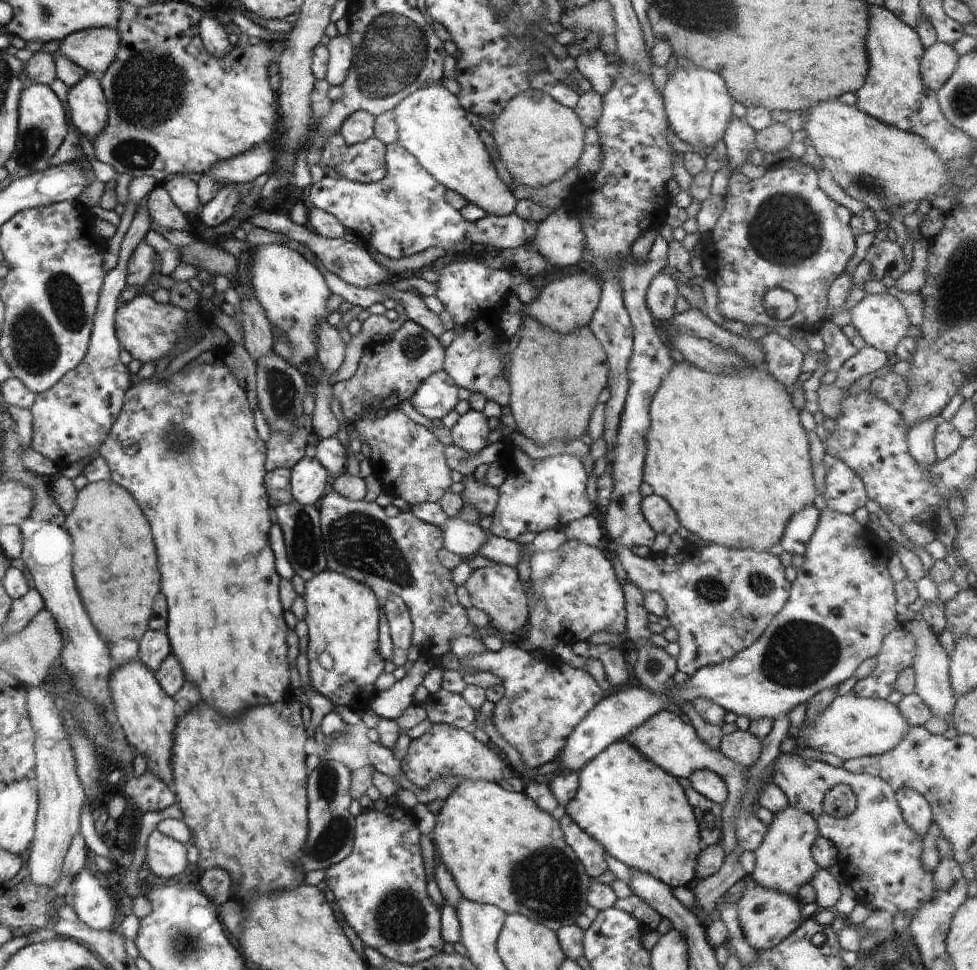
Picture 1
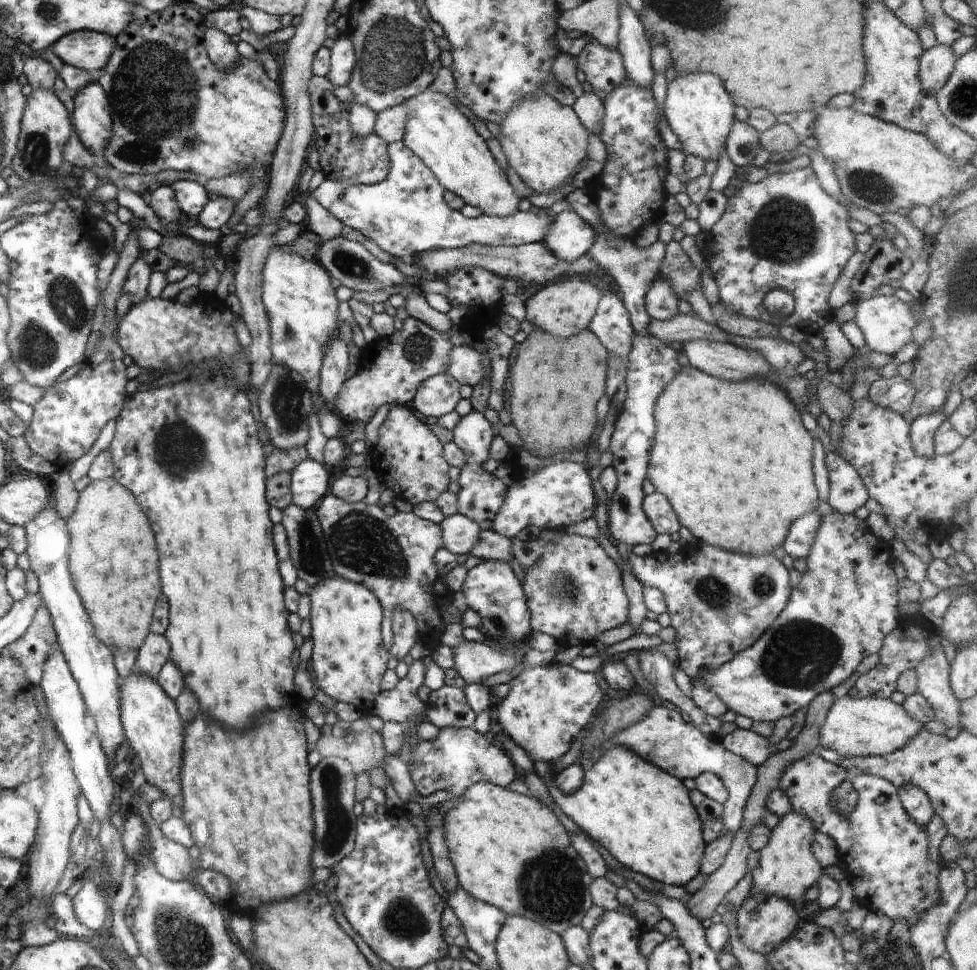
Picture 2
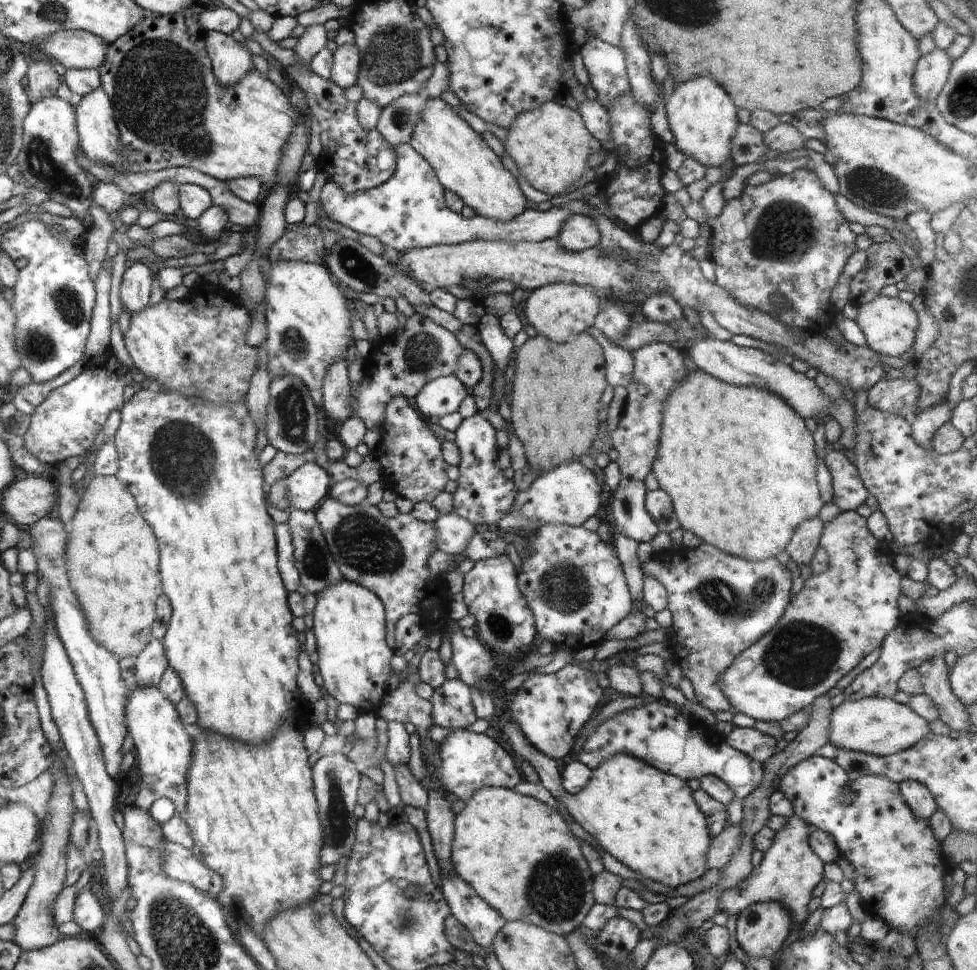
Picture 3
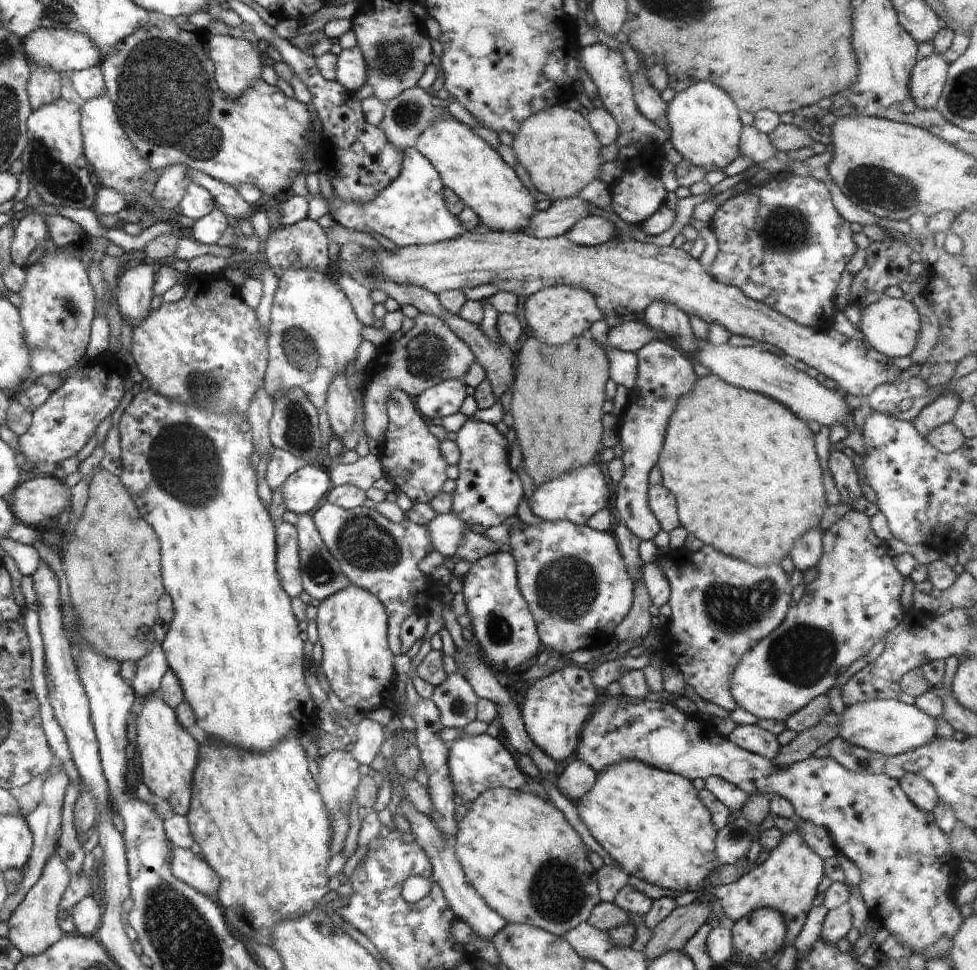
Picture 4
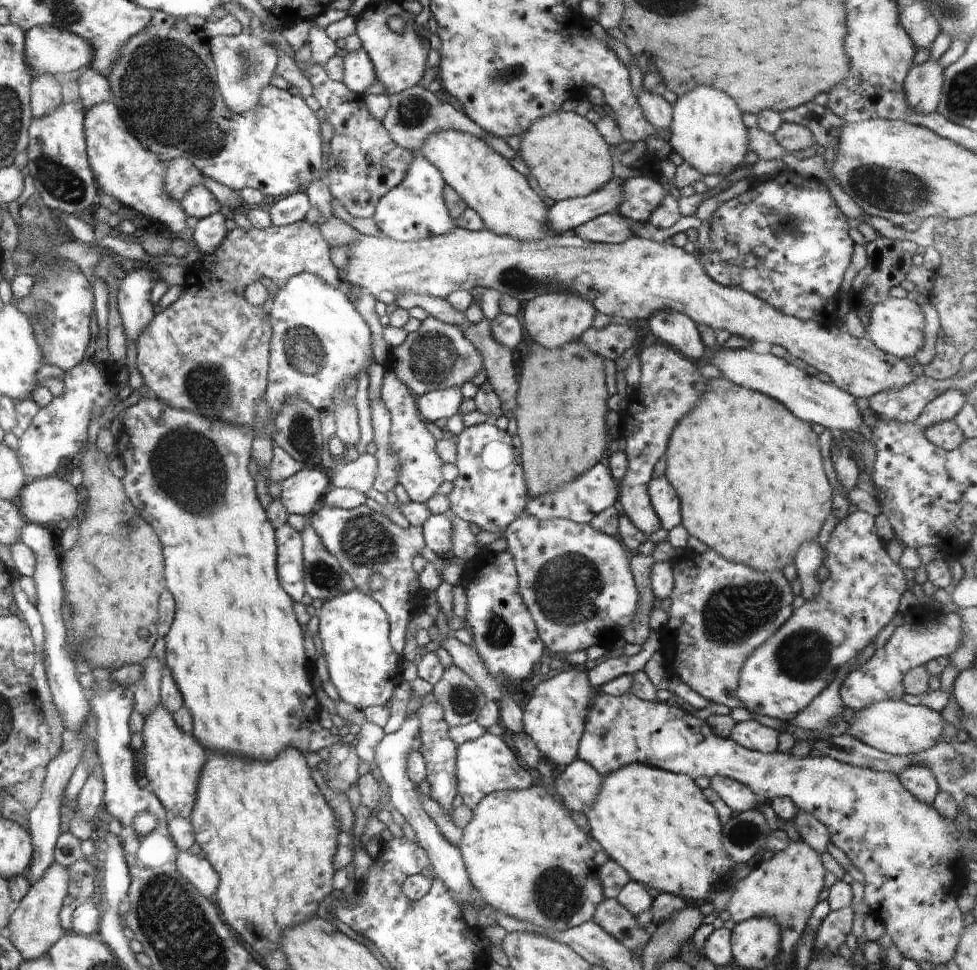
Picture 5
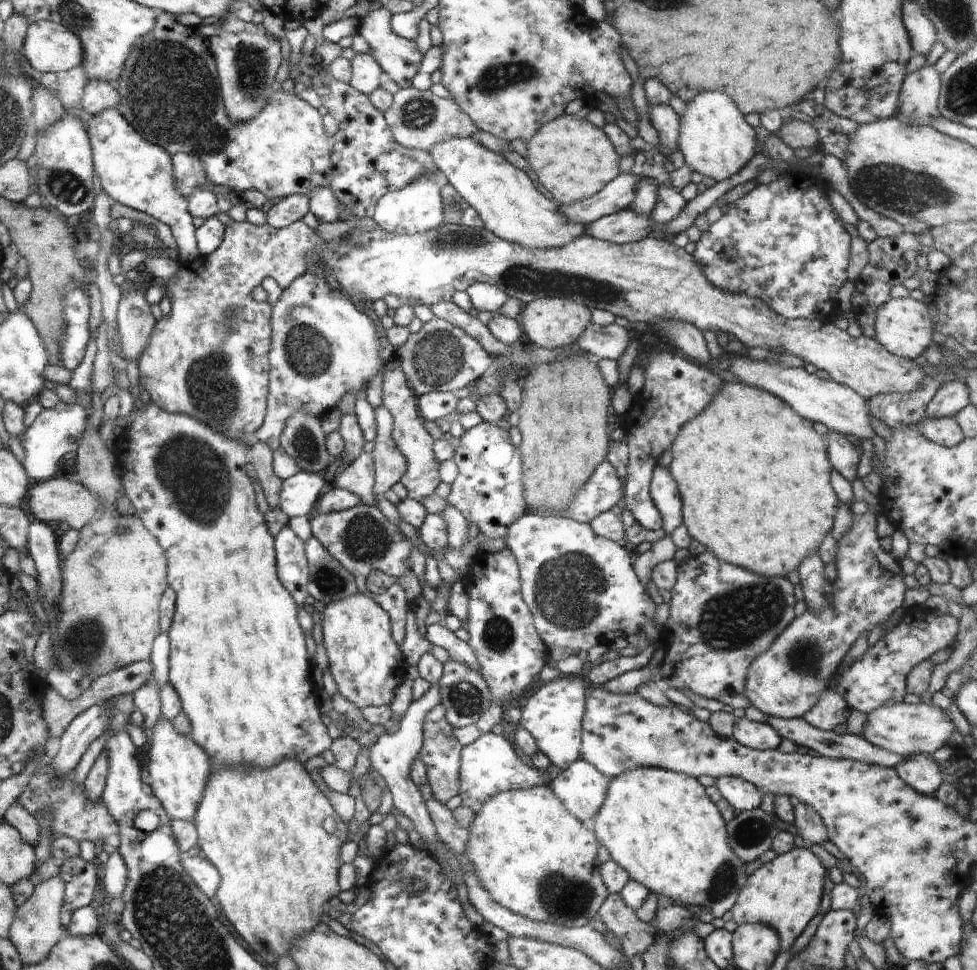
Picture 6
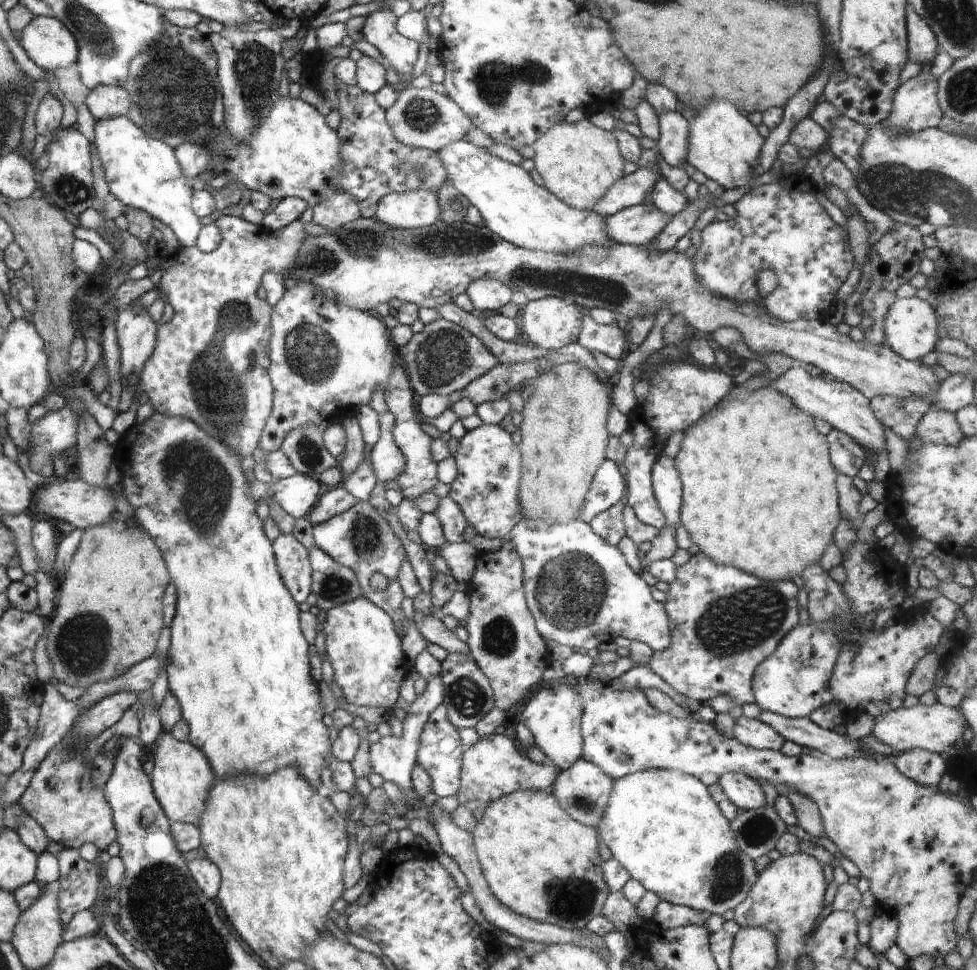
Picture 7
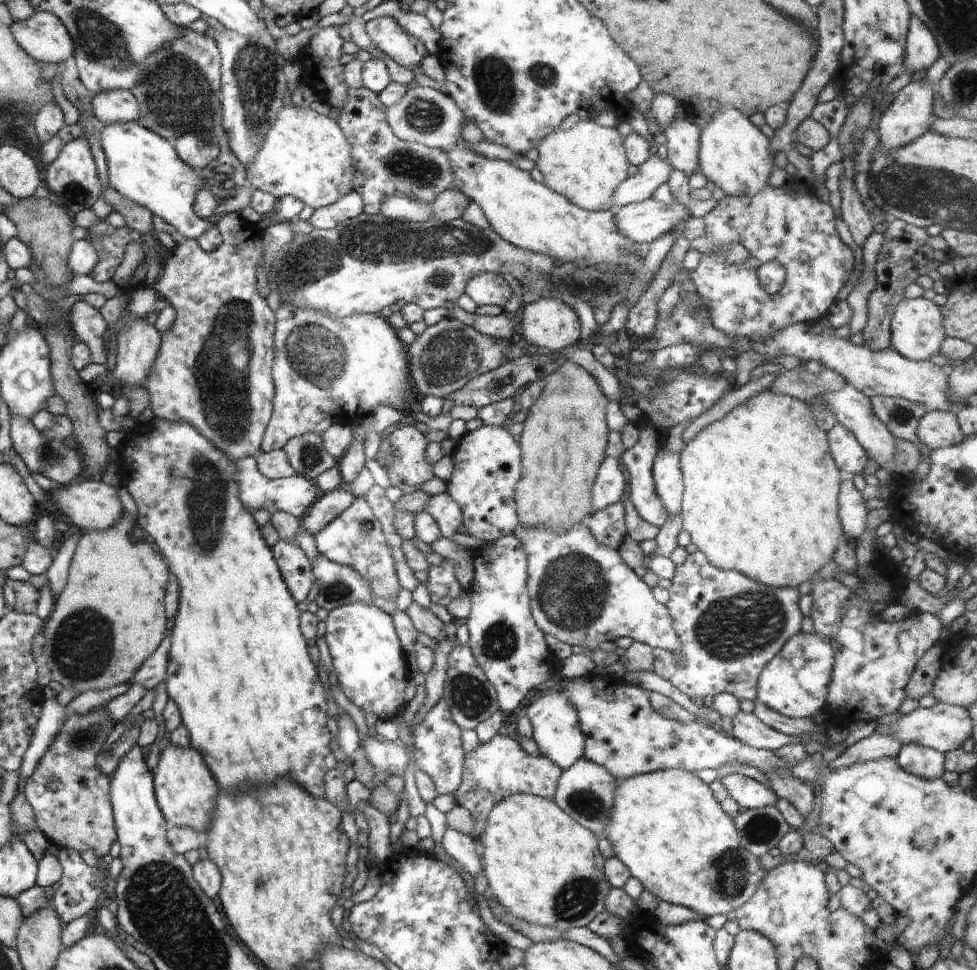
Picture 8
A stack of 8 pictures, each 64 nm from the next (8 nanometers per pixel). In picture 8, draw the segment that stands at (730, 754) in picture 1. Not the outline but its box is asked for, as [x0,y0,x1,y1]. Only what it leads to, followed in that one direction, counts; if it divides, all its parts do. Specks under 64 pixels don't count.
[730,712,807,750]

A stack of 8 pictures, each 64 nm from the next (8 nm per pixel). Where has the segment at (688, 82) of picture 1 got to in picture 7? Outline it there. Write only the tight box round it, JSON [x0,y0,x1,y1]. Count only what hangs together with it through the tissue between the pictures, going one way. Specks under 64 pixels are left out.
[687,99,765,190]

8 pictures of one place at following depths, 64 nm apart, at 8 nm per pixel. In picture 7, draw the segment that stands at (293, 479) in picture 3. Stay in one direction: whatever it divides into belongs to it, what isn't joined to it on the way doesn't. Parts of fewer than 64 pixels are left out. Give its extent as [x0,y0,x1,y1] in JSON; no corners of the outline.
[249,473,320,519]

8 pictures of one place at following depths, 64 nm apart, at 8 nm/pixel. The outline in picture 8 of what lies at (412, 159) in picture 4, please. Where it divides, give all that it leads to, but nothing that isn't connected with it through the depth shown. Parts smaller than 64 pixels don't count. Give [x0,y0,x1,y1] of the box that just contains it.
[380,196,432,223]

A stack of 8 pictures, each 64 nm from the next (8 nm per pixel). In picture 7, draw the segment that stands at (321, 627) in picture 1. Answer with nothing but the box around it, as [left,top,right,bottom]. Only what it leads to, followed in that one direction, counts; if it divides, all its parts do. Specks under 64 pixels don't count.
[324,597,410,711]

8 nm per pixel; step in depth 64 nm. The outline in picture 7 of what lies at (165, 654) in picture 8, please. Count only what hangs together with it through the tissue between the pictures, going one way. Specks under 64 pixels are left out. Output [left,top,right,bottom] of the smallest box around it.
[3,654,165,808]

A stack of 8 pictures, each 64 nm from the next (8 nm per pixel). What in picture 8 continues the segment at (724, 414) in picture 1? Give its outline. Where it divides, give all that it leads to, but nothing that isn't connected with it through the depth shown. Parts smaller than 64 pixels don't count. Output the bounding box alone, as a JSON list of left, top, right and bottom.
[679,390,843,588]

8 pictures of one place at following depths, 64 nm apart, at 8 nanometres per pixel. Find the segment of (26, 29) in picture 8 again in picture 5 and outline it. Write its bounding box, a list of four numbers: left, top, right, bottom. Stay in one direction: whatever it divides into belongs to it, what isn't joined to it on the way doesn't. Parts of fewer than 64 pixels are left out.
[25,24,92,75]

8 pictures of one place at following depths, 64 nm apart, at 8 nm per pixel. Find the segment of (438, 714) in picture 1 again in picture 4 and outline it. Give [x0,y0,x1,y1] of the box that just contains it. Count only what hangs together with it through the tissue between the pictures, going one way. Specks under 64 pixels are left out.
[430,671,479,729]

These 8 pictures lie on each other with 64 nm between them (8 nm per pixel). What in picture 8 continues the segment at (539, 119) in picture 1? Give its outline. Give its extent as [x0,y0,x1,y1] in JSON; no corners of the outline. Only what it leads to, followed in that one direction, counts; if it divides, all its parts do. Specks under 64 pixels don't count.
[535,121,628,211]

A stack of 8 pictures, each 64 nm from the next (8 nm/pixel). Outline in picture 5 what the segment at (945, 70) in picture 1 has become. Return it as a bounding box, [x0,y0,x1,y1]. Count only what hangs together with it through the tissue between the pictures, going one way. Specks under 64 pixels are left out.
[904,59,943,115]

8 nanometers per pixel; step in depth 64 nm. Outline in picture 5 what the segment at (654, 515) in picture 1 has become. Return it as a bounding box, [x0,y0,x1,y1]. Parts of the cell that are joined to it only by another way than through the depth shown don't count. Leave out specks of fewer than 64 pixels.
[649,475,682,531]

